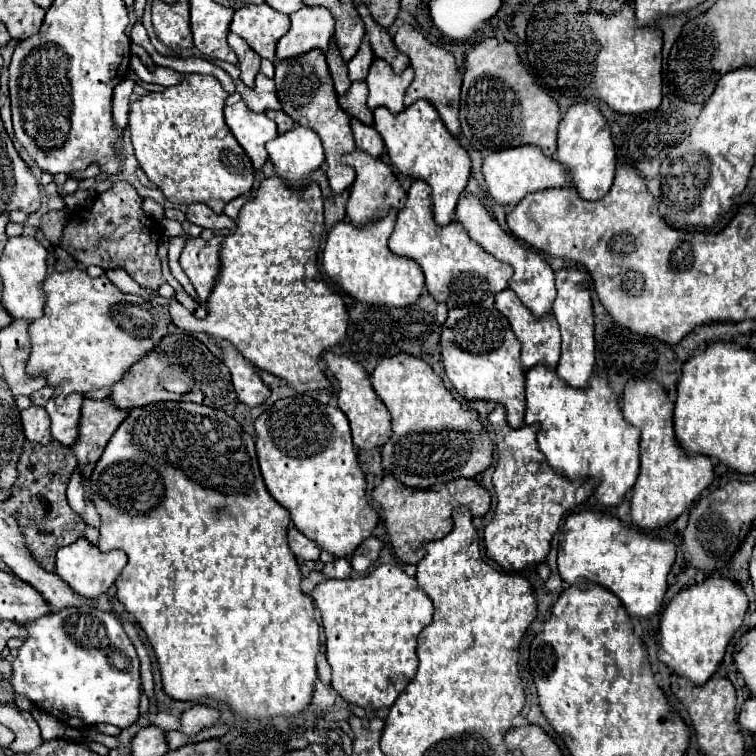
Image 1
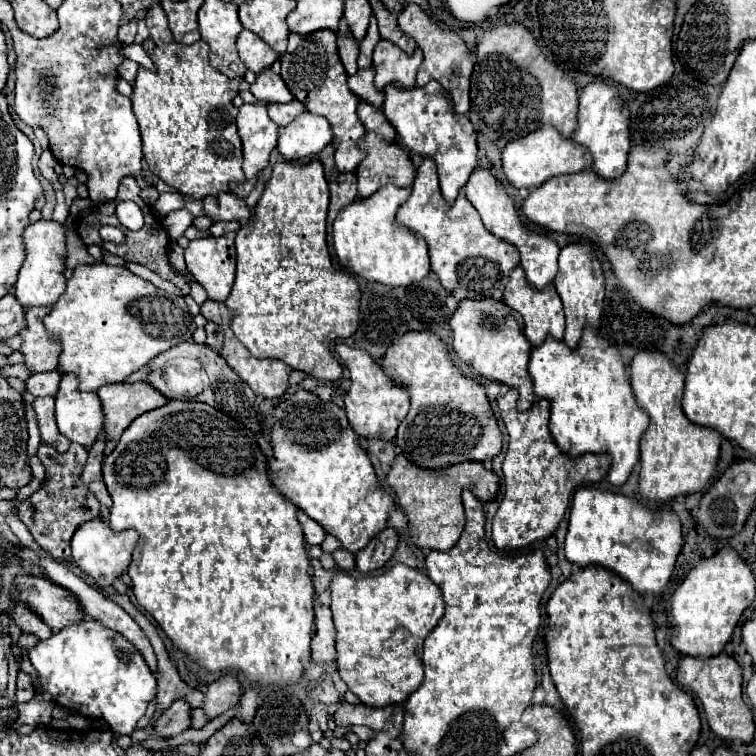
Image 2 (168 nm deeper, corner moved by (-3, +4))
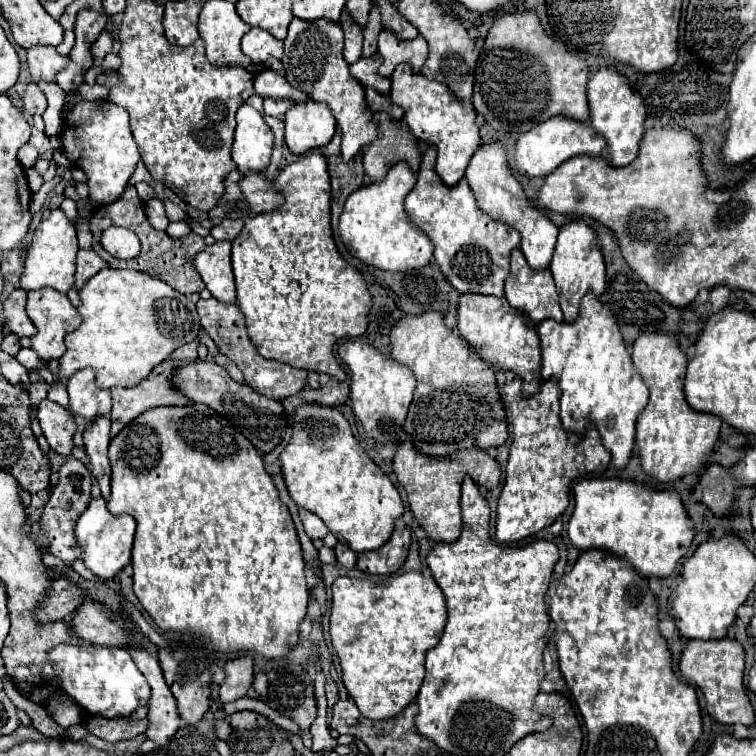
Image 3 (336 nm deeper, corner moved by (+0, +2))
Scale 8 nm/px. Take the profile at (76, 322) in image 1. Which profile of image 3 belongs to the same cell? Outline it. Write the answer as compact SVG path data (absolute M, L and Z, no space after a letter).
M103 268L79 288L79 300L81 306L77 306L77 312L81 314L81 324L75 330L67 332L67 352L59 358L63 382L69 378L69 374L75 374L81 368L91 368L95 370L97 388L135 386L137 382L145 380L145 376L149 376L149 372L157 364L161 364L175 348L193 342L201 328L195 304L187 296L179 294L163 280L157 280L139 270Z

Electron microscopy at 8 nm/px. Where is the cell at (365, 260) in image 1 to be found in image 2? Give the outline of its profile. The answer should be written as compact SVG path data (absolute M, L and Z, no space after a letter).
M386 184L372 196L354 200L338 212L334 220L334 250L340 264L350 274L388 286L412 286L430 272L428 246L424 240L414 232L408 232L408 228L396 224L396 210L408 200L410 192L412 186L398 188L394 184Z

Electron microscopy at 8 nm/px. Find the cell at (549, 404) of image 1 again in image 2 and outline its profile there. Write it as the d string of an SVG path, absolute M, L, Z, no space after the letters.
M586 326L576 348L568 348L568 344L552 336L536 346L528 370L534 380L536 398L552 402L550 432L560 450L568 456L586 452L612 454L608 480L612 486L622 486L638 462L638 444L642 432L648 428L648 414L636 404L620 352L616 352L596 328Z

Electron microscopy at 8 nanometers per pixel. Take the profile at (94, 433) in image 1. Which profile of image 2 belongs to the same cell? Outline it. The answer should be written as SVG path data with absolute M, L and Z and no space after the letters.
M134 382L134 384L106 384L98 390L98 396L104 406L104 434L108 438L106 456L118 444L122 432L138 418L140 414L160 408L168 402L168 398L148 382Z

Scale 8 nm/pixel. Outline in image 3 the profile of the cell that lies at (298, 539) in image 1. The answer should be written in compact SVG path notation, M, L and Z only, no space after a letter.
M299 510L299 518L303 522L303 528L307 532L307 536L313 540L313 538L325 538L325 534L329 534L327 526L321 522L321 518L317 518L315 514L307 512L307 510Z

